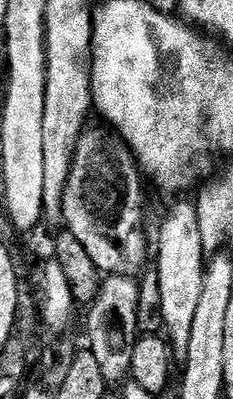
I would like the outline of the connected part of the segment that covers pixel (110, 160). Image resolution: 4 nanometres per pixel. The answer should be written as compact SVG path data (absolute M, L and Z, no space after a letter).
M91 130L80 136L66 181L63 226L67 234L74 236L78 245L90 253L90 261L94 261L105 276L136 277L150 263L148 239L144 236L142 173L131 154L112 139Z

